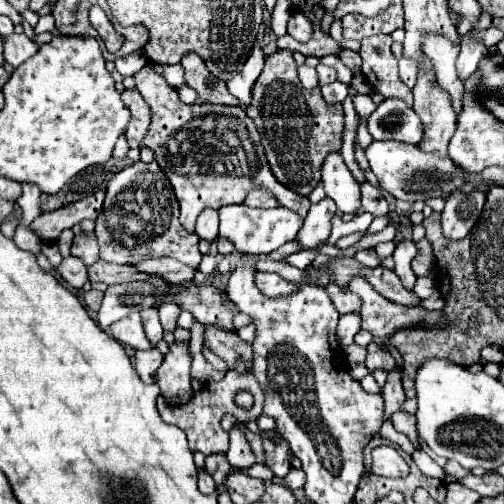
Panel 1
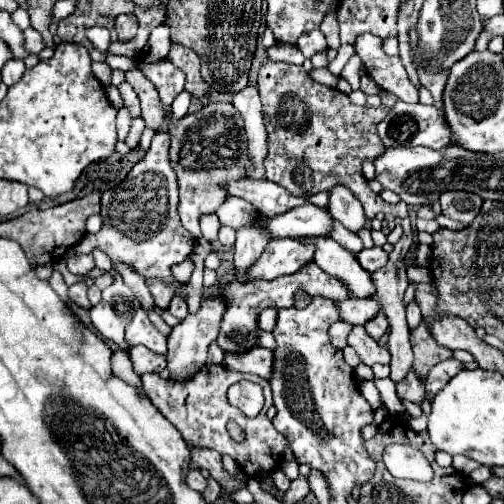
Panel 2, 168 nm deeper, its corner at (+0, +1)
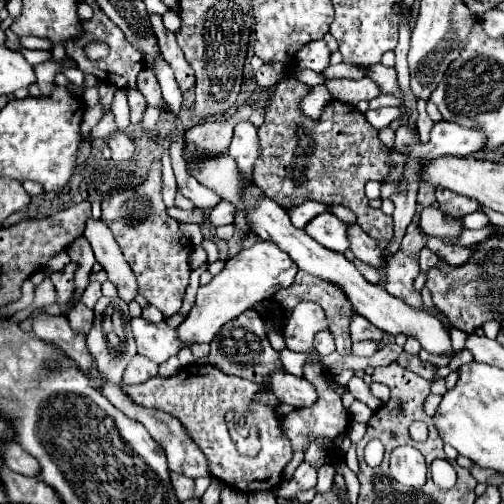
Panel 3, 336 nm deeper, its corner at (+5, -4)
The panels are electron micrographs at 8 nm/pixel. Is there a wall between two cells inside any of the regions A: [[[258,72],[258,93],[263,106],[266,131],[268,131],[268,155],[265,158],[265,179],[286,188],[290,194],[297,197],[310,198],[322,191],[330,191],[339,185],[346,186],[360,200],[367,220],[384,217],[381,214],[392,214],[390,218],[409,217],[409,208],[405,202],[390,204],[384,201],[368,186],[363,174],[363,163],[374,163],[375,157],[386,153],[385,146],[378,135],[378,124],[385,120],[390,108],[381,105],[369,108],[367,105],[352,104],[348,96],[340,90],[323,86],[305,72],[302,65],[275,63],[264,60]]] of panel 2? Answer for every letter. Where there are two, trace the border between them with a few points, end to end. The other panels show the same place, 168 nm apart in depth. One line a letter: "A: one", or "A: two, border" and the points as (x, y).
A: one

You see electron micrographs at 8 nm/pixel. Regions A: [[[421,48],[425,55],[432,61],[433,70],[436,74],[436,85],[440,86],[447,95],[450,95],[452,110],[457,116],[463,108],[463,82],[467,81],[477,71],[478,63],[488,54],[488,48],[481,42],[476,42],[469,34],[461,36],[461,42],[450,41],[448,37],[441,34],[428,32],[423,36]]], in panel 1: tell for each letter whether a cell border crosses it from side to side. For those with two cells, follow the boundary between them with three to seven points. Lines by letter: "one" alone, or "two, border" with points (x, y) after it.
A: two, border (460, 43), (454, 66), (456, 76), (462, 82)

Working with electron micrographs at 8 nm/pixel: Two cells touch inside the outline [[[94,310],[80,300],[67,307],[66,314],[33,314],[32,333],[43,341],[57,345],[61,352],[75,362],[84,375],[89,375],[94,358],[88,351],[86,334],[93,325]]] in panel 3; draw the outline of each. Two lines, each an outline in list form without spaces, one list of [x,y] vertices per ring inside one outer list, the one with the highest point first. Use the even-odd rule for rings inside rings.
[[[80,300],[67,307],[66,316],[73,330],[83,334],[88,334],[93,325],[94,310],[89,309]]]
[[[34,313],[32,333],[43,341],[57,345],[84,375],[89,375],[93,370],[94,358],[88,351],[86,334],[73,330],[66,314],[52,316]]]

